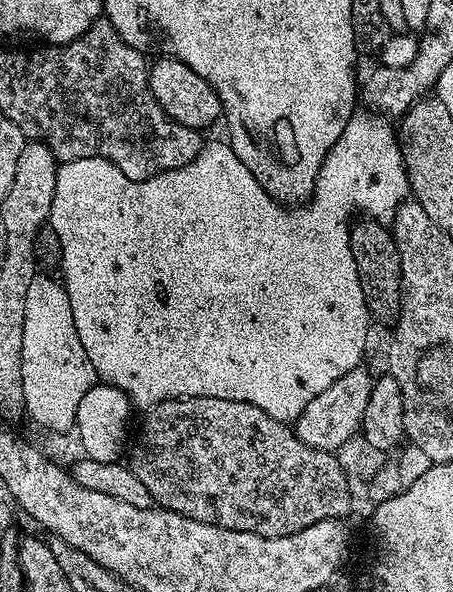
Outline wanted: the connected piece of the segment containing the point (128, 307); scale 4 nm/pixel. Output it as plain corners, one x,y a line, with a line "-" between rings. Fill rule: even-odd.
353,114
342,137
329,149
318,173
317,188
312,198
303,205
291,206
277,201
238,161
234,149
227,142
208,143
201,146
198,157
190,165
182,165
173,171
163,171
150,179
134,181
122,173
110,161
98,157
82,157
78,161
60,163
56,168
54,201
48,214
48,223
60,242
60,267
64,270
62,282
70,297
70,310
74,313
74,329
78,329
78,341
86,349
90,365
94,365
99,382
122,389
137,408
151,409
168,399
193,399
194,397
218,397
230,401
253,403
258,409
273,415
275,419
294,421
318,397
320,391
330,389
338,377
352,371
361,362
364,346
368,343
368,306
362,297
362,285
358,277
358,265
352,252
350,224
355,211
369,219
388,221
395,216
400,204
410,195
408,173
404,166
404,152
398,131
379,114

